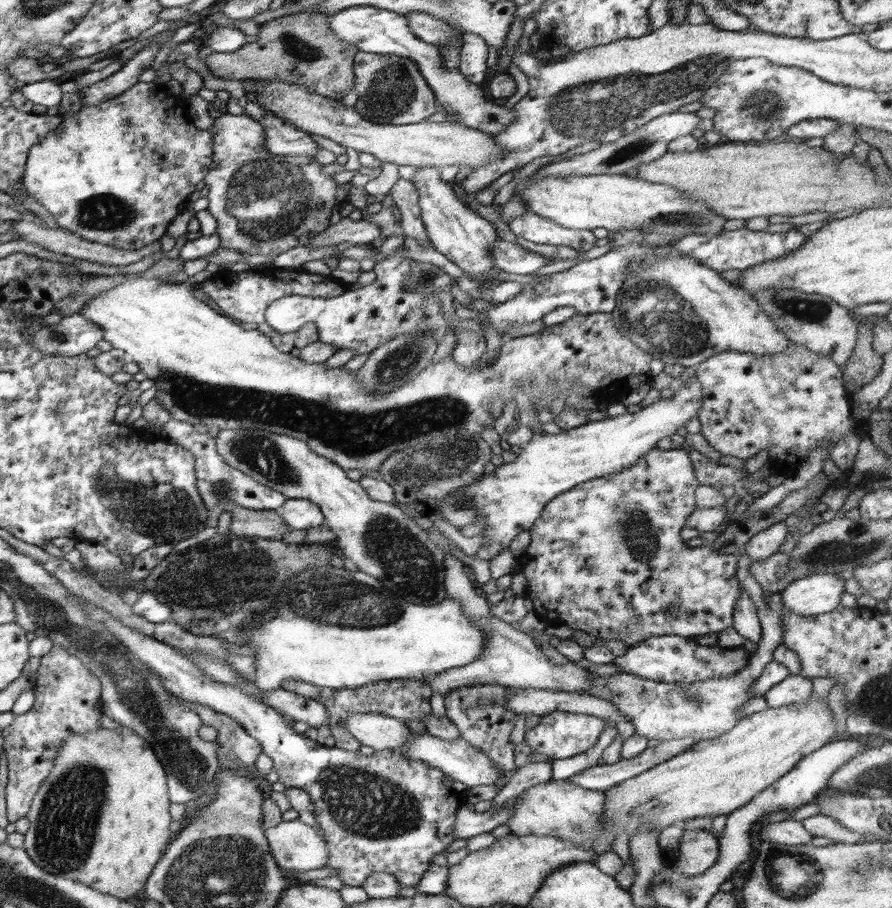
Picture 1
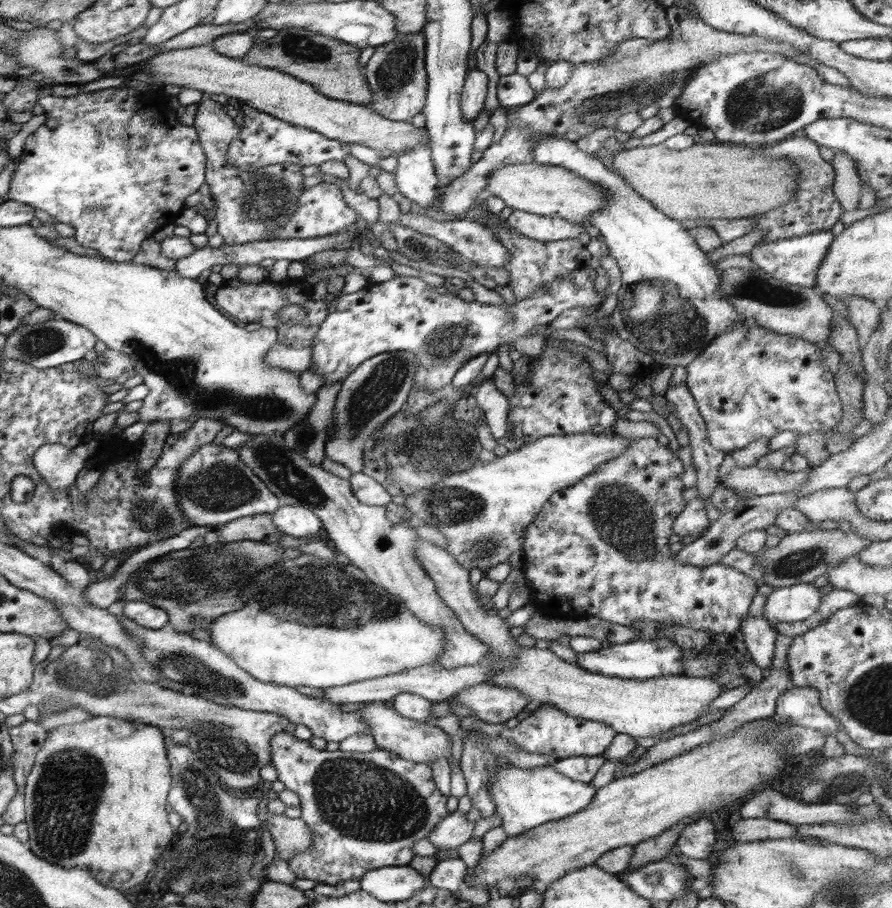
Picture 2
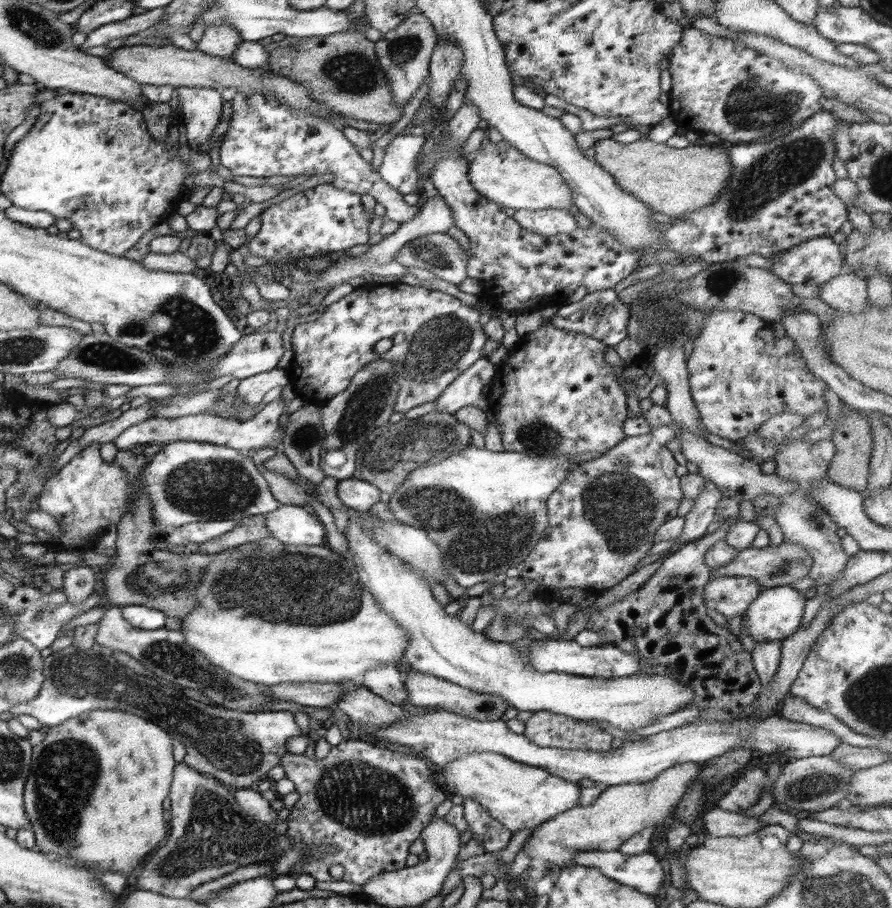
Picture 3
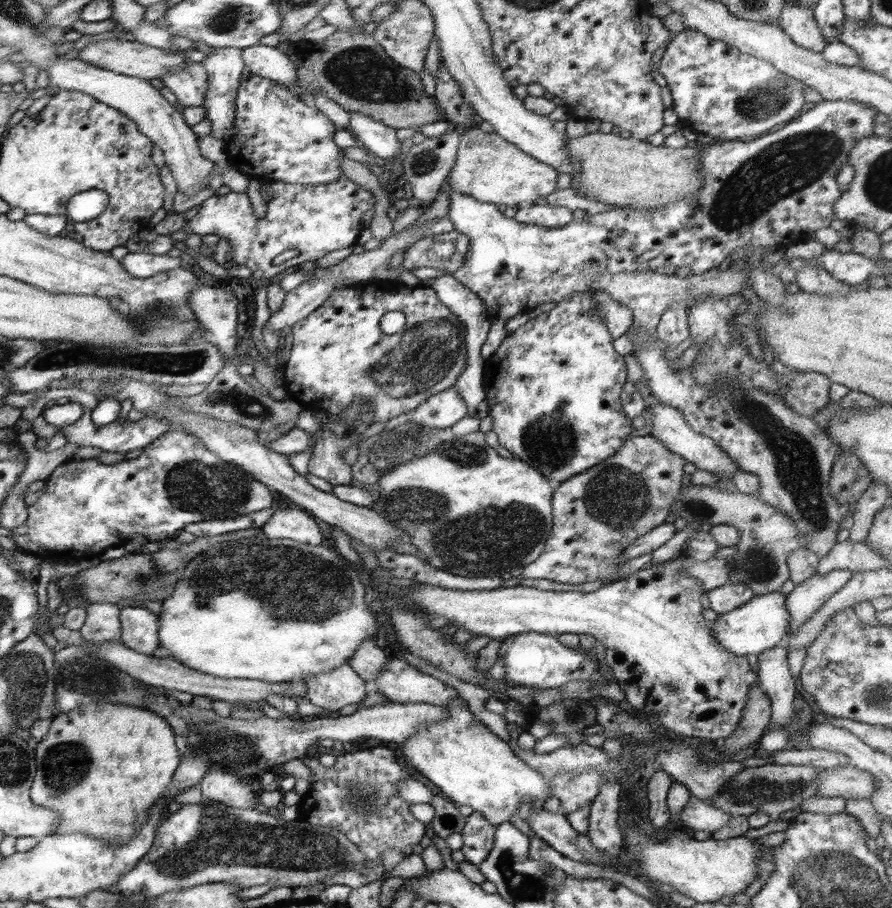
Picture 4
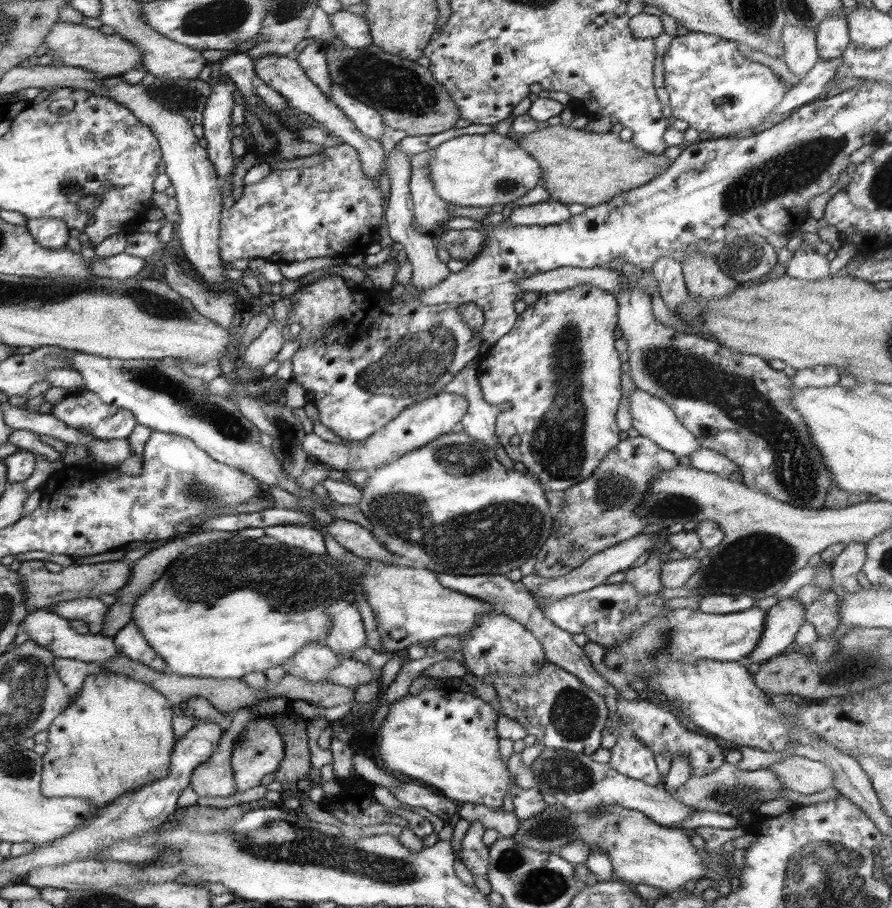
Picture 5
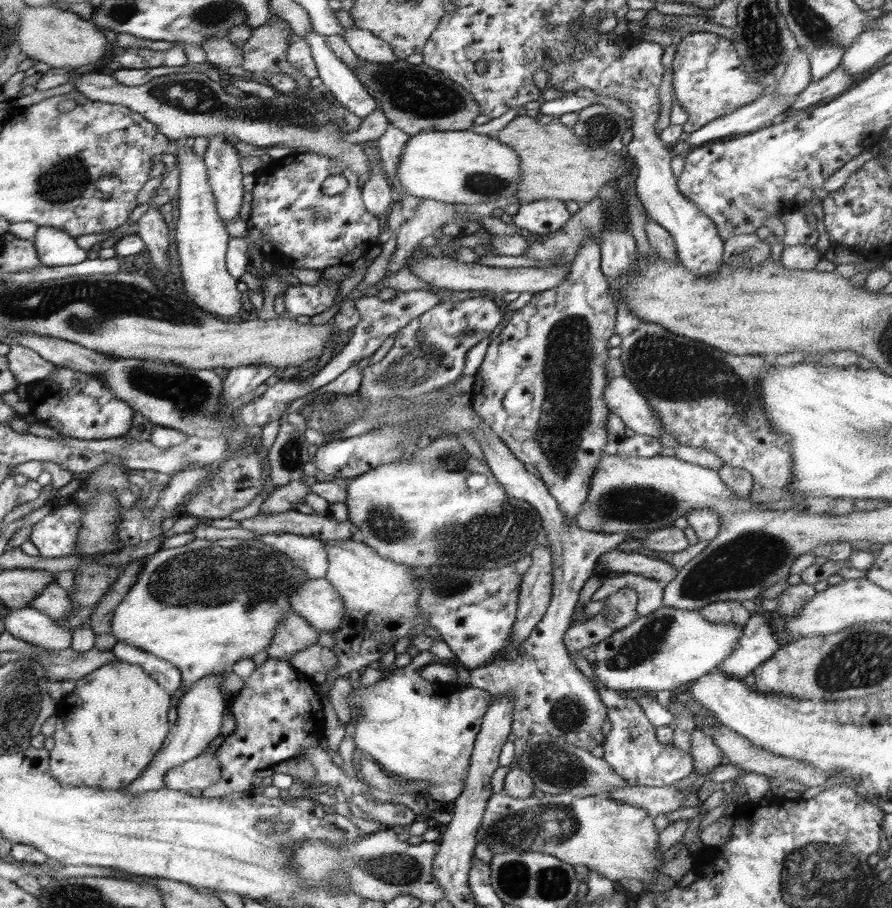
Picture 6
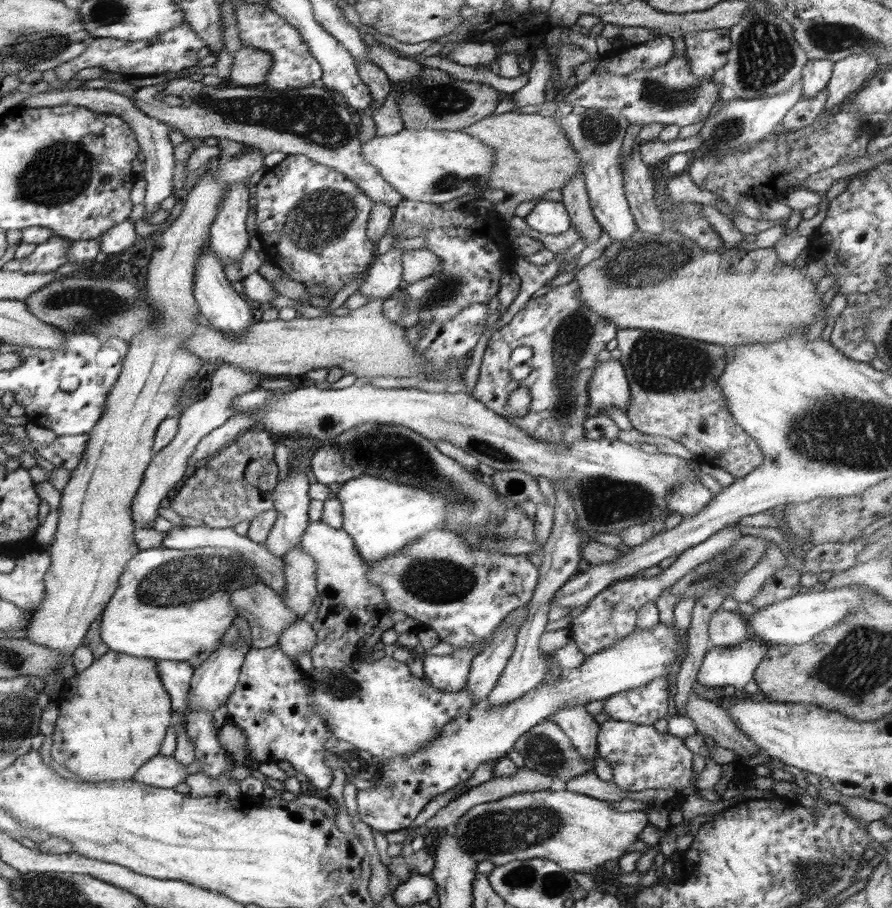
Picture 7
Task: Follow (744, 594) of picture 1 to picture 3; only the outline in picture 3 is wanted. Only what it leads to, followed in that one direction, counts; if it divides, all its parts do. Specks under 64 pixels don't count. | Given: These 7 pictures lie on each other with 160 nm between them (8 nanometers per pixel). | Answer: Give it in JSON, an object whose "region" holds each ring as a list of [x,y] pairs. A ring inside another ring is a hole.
{"region":[[[781,640],[758,641],[751,651],[751,655],[752,665],[763,686],[774,682],[781,658]]]}

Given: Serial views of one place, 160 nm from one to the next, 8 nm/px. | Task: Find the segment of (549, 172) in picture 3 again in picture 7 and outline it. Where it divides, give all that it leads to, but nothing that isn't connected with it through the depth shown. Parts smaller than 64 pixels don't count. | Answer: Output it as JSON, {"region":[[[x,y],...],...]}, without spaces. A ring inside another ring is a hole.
{"region":[[[404,128],[398,134],[376,135],[363,142],[361,153],[404,199],[440,205],[456,196],[478,194],[486,189],[495,162],[492,147],[464,131],[454,130]]]}

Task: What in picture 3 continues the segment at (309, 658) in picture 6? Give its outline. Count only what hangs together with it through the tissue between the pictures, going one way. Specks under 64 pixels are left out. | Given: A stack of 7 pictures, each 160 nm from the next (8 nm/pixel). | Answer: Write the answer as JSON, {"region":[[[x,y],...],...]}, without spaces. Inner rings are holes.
{"region":[[[412,670],[407,674],[404,678],[404,684],[409,694],[408,704],[425,707],[438,706],[448,712],[455,712],[460,716],[481,720],[482,722],[500,720],[504,712],[511,708],[510,703],[506,702],[504,697],[479,693],[416,670]]]}

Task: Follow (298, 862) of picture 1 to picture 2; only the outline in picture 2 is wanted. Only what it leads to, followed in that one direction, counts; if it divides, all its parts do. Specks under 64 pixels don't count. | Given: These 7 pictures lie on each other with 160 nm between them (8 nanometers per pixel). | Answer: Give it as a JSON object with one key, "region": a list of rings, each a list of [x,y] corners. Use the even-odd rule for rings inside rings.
{"region":[[[266,812],[261,815],[263,820],[262,830],[269,830],[274,840],[276,857],[290,861],[297,852],[309,850],[313,845],[312,831],[309,826],[299,818],[289,818],[284,814],[271,814]]]}

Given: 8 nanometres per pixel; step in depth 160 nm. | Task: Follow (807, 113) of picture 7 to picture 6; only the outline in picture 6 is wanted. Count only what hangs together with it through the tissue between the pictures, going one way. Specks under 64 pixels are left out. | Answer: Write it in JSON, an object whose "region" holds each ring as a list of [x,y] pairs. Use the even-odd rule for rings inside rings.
{"region":[[[842,66],[835,68],[821,79],[812,81],[790,105],[790,110],[809,110],[818,105],[830,102],[844,94],[852,85],[855,78]]]}

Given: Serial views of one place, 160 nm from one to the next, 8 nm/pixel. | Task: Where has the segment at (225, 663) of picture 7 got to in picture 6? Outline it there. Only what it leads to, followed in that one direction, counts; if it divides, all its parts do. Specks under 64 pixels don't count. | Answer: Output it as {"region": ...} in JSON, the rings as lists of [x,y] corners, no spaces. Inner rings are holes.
{"region":[[[219,672],[201,678],[189,687],[189,691],[184,693],[179,701],[176,710],[178,718],[172,725],[171,733],[168,734],[166,744],[159,750],[158,756],[154,758],[150,765],[140,773],[130,785],[126,785],[127,794],[137,796],[137,794],[147,793],[154,790],[162,790],[167,787],[165,774],[175,766],[180,766],[189,760],[198,758],[204,753],[208,744],[218,738],[221,734],[223,716],[225,711],[224,697],[221,691],[220,681],[228,672]]]}

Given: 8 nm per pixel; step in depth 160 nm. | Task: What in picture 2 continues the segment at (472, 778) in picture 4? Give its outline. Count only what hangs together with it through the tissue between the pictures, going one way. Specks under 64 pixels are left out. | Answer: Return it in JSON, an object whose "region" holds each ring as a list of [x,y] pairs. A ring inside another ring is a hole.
{"region":[[[513,765],[497,768],[487,789],[508,837],[518,836],[548,821],[560,820],[584,810],[594,800],[597,791],[590,783],[576,782],[556,772],[552,766],[524,769]]]}

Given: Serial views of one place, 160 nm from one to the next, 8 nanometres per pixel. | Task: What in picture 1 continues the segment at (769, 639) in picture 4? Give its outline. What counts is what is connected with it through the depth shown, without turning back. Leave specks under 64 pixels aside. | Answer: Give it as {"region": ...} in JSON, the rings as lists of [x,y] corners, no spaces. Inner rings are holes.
{"region":[[[832,573],[795,578],[782,592],[782,606],[803,617],[830,612],[842,604],[844,582]]]}

